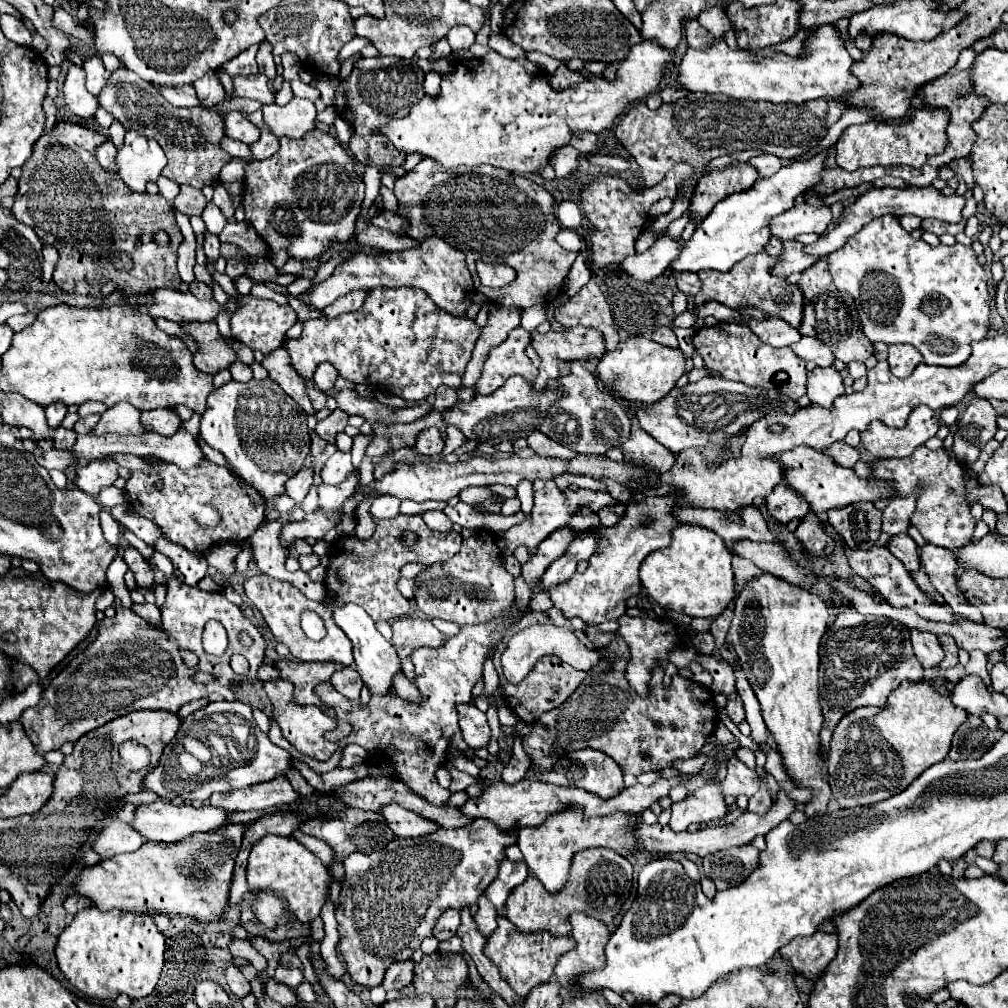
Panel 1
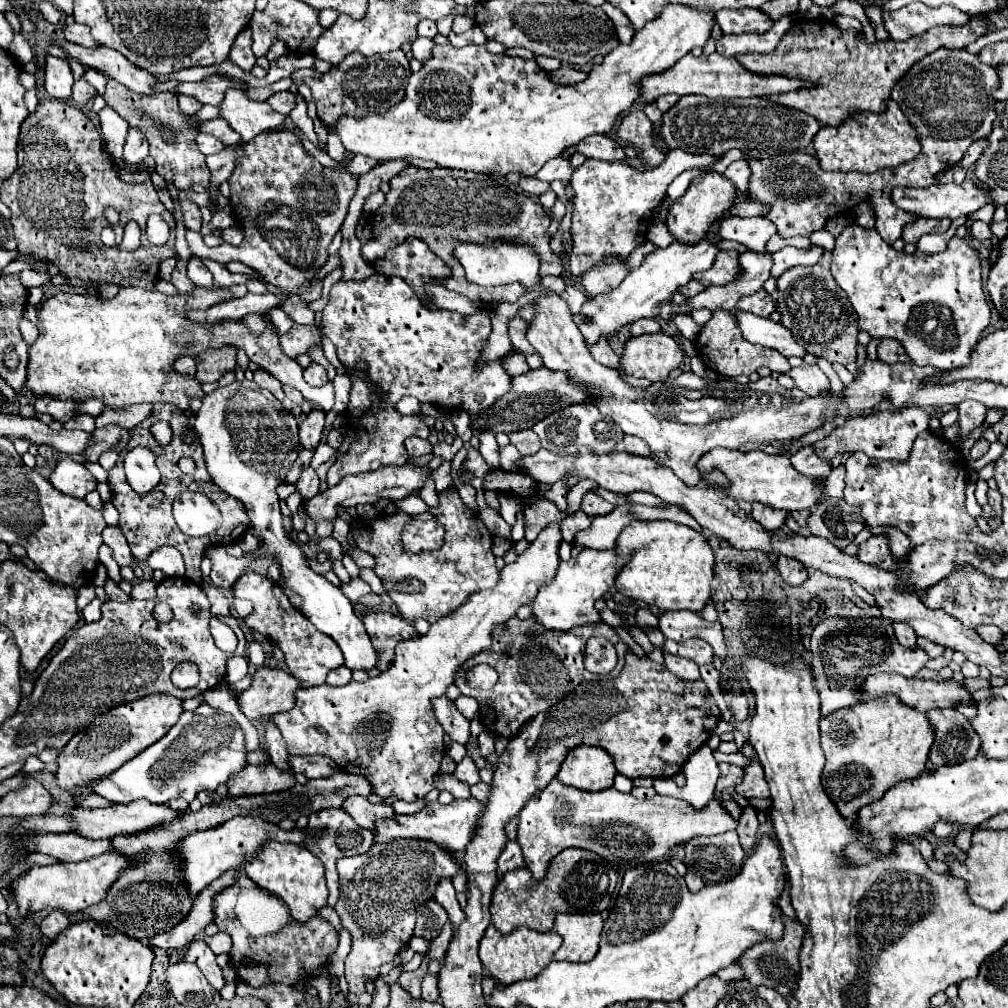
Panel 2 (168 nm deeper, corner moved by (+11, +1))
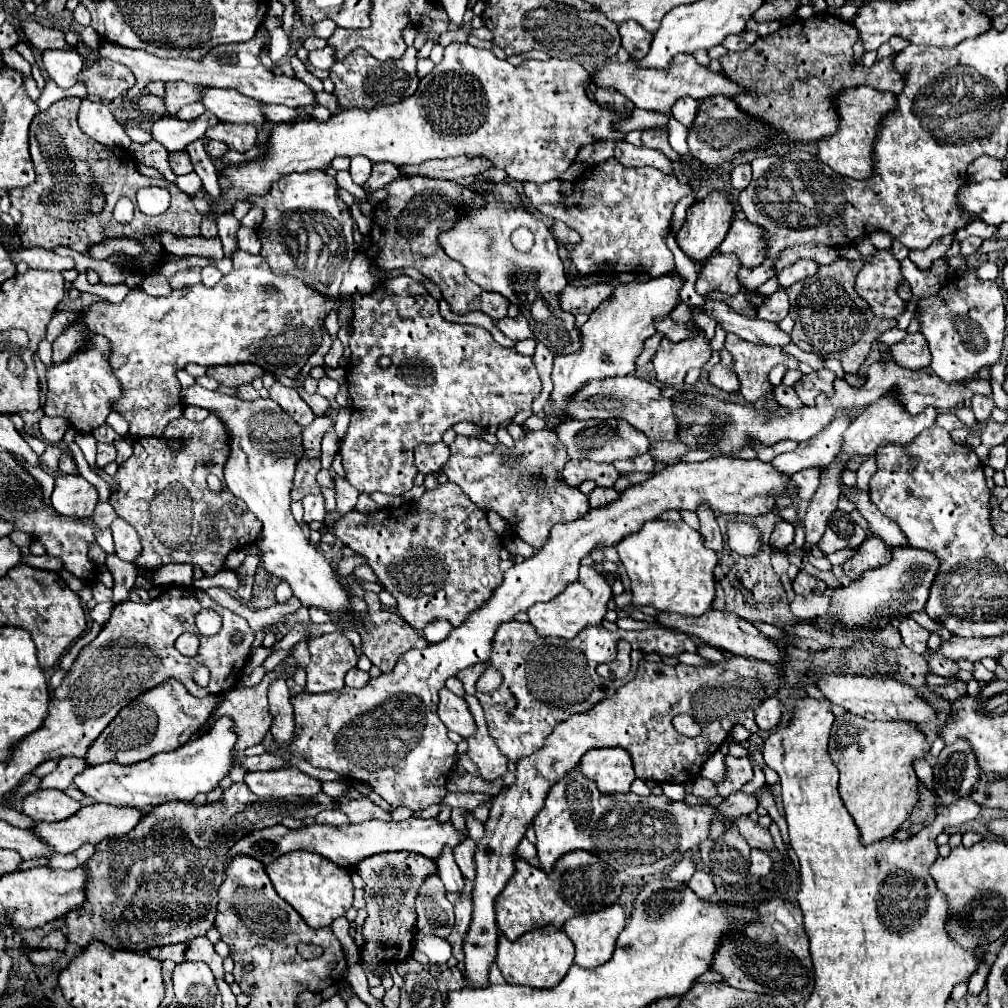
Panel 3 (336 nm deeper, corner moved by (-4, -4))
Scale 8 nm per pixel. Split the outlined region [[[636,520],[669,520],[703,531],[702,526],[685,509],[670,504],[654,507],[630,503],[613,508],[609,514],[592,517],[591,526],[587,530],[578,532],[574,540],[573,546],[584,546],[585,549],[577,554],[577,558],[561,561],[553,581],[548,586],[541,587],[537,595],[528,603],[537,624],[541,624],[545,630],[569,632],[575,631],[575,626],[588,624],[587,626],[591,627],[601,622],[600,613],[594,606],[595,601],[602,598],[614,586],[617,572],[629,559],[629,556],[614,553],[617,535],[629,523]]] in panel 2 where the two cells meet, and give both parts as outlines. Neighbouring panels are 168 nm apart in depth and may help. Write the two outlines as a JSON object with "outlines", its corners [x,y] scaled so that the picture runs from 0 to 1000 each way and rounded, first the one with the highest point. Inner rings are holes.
{"outlines":[[[[625,499],[608,504],[604,510],[587,513],[586,522],[571,530],[568,542],[579,542],[580,545],[595,547],[609,546],[612,531],[624,519],[631,516],[664,516],[697,527],[691,516],[673,502],[660,500],[656,503],[649,503]]],[[[579,545],[572,550],[572,554],[565,554],[562,558],[555,559],[551,573],[544,581],[539,581],[533,590],[529,592],[524,599],[527,602],[528,611],[533,615],[533,619],[537,619],[541,625],[551,625],[553,627],[570,626],[570,621],[578,621],[583,619],[583,622],[596,617],[595,608],[591,605],[590,596],[604,586],[609,581],[610,571],[612,567],[620,562],[624,555],[621,551],[612,551],[609,546],[587,546]]]]}

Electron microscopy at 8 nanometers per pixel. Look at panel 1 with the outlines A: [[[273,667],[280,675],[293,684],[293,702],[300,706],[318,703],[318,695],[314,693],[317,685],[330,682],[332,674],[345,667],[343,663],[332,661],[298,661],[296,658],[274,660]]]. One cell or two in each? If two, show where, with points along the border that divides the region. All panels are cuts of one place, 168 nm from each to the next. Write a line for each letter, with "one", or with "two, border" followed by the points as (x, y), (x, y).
A: one

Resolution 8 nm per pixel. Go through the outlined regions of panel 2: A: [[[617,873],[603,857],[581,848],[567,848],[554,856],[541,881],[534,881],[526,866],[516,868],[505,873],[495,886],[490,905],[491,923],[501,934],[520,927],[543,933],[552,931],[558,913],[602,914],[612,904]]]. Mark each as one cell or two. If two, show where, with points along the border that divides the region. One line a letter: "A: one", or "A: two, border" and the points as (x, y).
A: one

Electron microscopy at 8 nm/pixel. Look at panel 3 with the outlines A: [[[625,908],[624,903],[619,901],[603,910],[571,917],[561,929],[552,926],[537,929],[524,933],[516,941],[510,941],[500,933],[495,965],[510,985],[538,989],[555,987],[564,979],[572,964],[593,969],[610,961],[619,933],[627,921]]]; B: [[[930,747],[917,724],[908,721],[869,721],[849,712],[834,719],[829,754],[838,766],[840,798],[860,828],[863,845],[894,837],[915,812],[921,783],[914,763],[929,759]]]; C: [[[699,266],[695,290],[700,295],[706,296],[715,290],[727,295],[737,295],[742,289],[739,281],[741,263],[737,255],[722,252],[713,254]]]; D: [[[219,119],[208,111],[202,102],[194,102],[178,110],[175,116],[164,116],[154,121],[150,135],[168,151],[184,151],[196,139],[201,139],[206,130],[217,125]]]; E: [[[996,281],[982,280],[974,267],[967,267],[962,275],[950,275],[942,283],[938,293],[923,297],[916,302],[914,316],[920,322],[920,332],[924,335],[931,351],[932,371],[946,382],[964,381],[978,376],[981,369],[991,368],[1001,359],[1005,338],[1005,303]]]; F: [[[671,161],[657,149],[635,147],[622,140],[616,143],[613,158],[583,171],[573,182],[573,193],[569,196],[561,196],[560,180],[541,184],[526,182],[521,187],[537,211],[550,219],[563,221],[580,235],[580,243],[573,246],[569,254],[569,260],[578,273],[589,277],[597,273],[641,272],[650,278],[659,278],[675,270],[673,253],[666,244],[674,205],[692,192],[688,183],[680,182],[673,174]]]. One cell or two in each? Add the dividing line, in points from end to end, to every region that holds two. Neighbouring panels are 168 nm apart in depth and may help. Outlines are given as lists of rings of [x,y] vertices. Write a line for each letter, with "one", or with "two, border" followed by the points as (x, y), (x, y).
A: two, border (561, 927), (574, 948), (573, 963)
B: one
C: one
D: two, border (206, 109), (198, 117), (190, 120), (174, 116)
E: one
F: two, border (613, 158), (624, 166), (639, 167), (649, 165), (672, 175)

